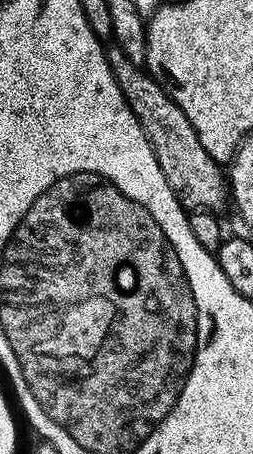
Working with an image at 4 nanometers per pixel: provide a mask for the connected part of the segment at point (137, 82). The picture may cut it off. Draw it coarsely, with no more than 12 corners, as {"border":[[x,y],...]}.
{"border":[[116,46],[106,61],[175,198],[221,213],[227,173],[184,110]]}

